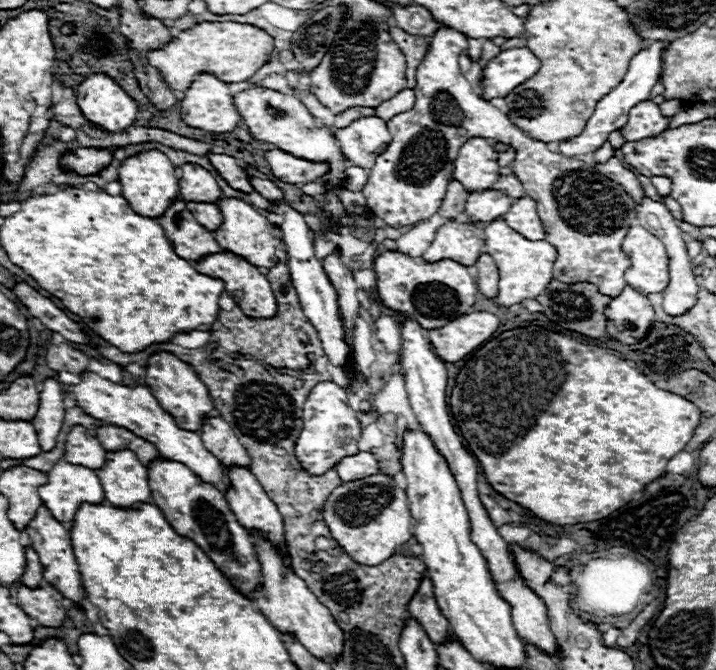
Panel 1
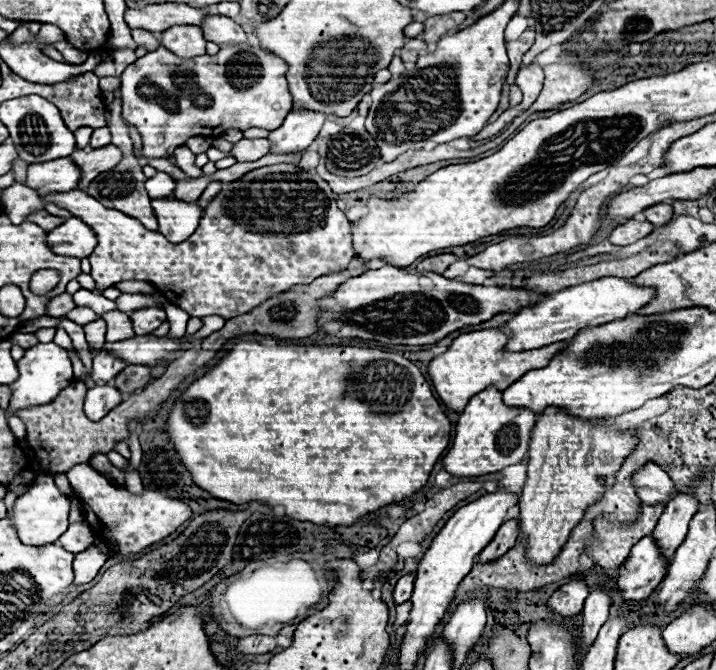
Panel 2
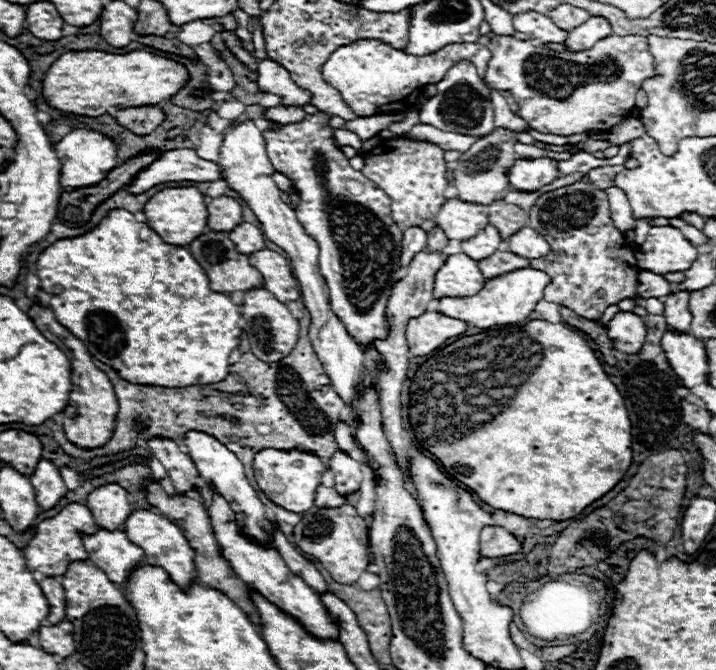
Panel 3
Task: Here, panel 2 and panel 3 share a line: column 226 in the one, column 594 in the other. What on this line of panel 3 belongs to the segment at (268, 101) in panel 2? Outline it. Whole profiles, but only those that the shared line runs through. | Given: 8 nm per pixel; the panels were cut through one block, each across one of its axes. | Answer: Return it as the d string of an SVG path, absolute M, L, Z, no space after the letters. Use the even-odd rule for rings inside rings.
M494 36L488 44L492 58L484 74L486 84L492 90L508 90L518 108L520 116L536 130L544 134L572 136L588 130L610 130L622 120L626 120L634 110L636 92L642 82L654 76L654 58L648 48L646 36L608 36L598 40L590 50L582 52L554 52L544 46L536 46L532 40L518 40L514 36Z

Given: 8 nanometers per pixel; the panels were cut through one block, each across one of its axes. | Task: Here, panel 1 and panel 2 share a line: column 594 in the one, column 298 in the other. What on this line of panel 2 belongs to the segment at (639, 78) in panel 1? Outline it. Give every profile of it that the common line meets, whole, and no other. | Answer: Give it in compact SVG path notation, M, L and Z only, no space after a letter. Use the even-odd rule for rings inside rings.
M292 110L284 124L270 132L268 140L272 140L272 152L274 154L288 154L288 152L300 152L308 148L314 138L318 136L322 122L326 120L326 114L314 112L314 110Z

